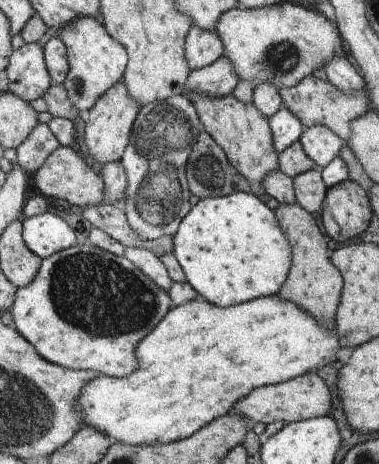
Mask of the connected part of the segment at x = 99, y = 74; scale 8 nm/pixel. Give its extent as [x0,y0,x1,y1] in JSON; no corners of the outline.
[59,16,129,115]

